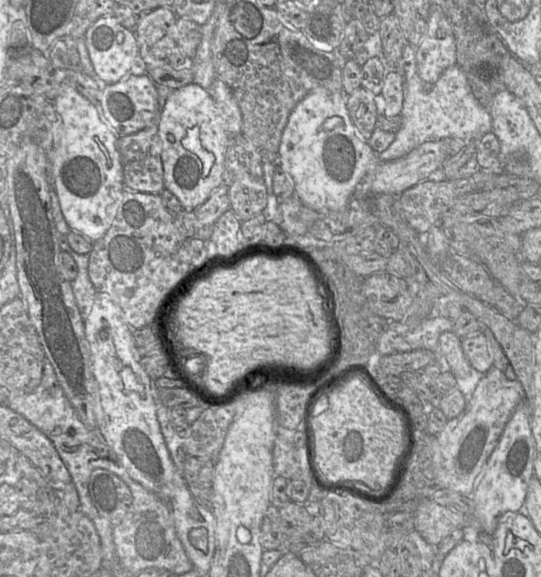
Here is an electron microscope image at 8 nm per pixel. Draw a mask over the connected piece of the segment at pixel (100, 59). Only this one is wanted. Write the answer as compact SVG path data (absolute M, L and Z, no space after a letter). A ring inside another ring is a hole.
M102 16L86 31L85 43L97 79L101 84L114 84L130 74L138 52L138 42L134 30L129 30L112 16Z

